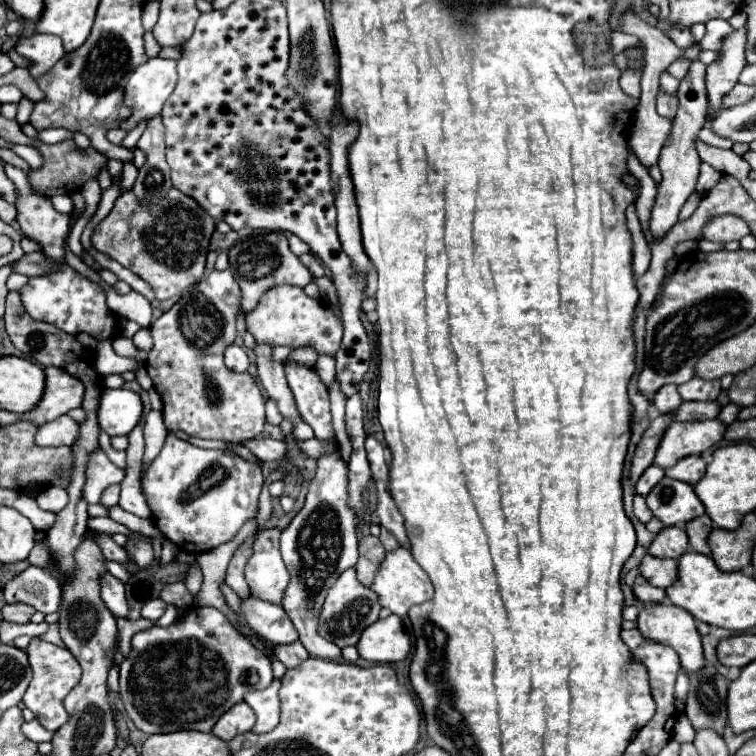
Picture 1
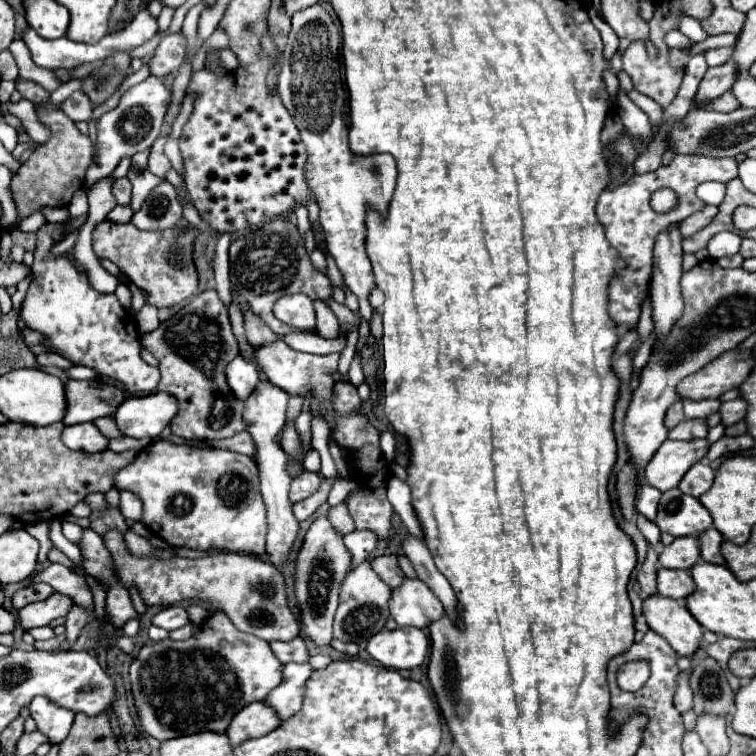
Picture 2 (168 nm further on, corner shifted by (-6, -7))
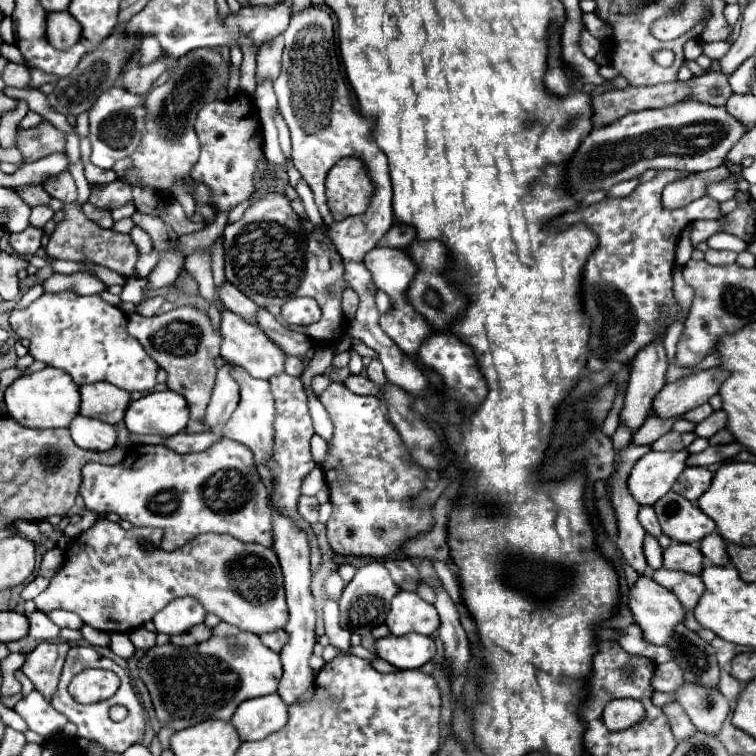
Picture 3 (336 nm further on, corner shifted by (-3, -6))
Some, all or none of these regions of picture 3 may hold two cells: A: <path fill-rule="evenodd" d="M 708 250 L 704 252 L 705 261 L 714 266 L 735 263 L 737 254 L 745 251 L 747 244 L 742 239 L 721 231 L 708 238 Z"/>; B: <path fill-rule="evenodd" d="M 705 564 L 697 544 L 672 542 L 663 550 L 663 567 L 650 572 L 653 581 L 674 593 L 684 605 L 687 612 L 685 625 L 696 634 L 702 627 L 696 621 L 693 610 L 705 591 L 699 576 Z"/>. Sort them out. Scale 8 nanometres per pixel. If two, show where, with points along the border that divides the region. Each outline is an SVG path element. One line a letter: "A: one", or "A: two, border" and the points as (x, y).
A: two, border (708, 248), (732, 250), (736, 254)
B: two, border (663, 567), (681, 570), (698, 574)

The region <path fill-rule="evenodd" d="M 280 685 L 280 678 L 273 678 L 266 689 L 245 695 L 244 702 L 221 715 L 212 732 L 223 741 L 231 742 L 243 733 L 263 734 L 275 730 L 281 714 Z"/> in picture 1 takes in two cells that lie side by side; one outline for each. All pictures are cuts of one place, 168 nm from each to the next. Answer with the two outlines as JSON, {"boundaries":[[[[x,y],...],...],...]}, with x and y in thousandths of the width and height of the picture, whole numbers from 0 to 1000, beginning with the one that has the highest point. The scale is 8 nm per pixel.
{"boundaries":[[[[370,897],[362,898],[352,911],[335,914],[324,919],[323,930],[327,930],[337,942],[339,954],[332,964],[335,971],[357,970],[370,955],[372,926],[368,915],[370,914]]],[[[319,929],[292,946],[280,968],[295,980],[306,981],[313,972],[332,968],[339,947],[327,930]]]]}

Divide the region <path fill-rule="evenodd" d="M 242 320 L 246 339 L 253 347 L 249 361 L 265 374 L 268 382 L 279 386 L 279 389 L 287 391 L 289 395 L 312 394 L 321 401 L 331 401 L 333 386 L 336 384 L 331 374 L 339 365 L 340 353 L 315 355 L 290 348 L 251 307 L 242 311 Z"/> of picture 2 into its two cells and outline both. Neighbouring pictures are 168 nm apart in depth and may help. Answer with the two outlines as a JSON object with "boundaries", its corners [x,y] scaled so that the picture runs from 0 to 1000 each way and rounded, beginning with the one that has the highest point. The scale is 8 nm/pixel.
{"boundaries":[[[[325,406],[320,411],[321,433],[324,437],[325,448],[336,462],[357,456],[357,454],[369,451],[372,444],[364,442],[354,429],[347,423],[345,419],[340,418],[332,409]]],[[[370,447],[369,451],[357,454],[357,456],[341,459],[341,462],[335,460],[335,468],[329,478],[351,495],[354,505],[369,511],[369,515],[380,517],[382,522],[403,524],[413,521],[425,530],[438,530],[440,511],[444,508],[442,501],[438,500],[438,495],[440,489],[446,488],[448,475],[450,467],[417,470],[396,466],[384,460]]]]}

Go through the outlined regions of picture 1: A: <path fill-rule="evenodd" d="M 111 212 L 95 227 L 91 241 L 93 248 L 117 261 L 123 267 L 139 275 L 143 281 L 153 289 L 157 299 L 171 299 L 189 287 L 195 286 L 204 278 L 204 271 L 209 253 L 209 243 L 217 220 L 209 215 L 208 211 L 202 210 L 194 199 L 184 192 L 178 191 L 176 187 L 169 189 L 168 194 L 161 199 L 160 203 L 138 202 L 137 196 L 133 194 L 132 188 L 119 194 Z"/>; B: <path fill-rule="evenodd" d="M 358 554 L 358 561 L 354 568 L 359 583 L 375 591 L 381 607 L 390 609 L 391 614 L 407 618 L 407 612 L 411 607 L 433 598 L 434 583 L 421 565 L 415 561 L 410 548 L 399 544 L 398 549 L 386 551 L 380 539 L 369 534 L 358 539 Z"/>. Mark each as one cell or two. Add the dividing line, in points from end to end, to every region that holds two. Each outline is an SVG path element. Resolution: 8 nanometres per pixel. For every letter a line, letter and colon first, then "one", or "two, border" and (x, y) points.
A: one
B: two, border (386, 551), (378, 564), (370, 584), (371, 587)

